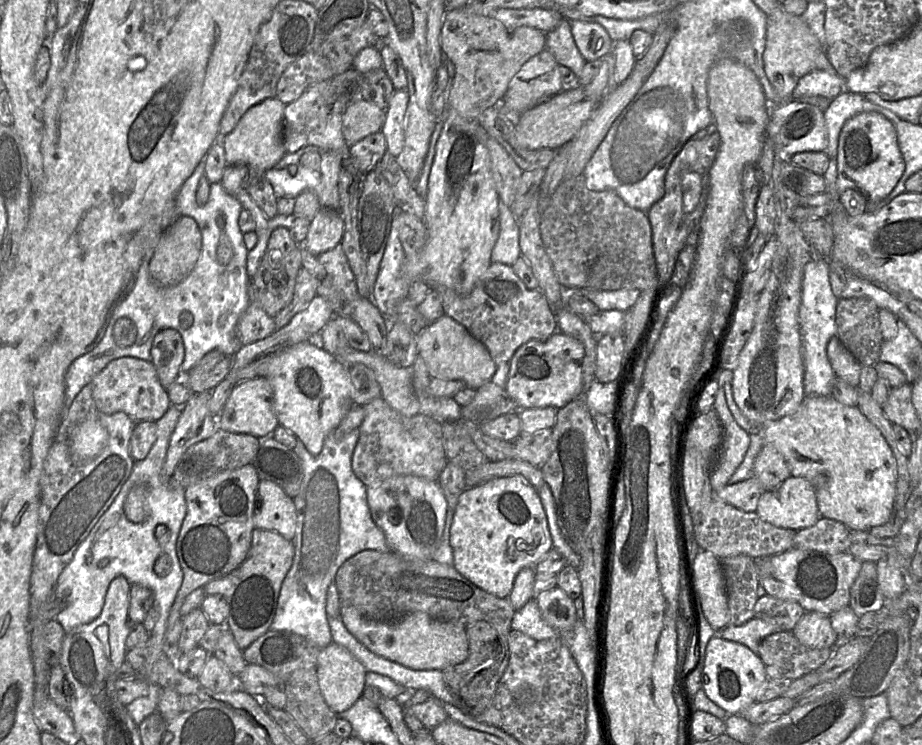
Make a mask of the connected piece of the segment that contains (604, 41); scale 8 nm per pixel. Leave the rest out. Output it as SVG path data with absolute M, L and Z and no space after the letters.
M571 20L570 27L573 39L586 61L603 59L612 51L614 41L600 24Z

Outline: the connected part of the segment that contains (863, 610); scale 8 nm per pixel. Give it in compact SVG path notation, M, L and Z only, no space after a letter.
M862 562L861 570L850 588L849 606L860 618L869 612L879 612L884 600L885 598L878 586L876 563Z

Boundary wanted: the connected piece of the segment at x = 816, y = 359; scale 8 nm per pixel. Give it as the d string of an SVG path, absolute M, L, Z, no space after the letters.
M810 260L804 267L804 275L803 275L803 281L802 281L802 296L801 296L801 304L799 307L799 313L798 313L798 320L799 320L799 327L800 327L800 334L801 334L801 340L802 340L802 356L803 356L803 362L804 362L804 391L805 396L822 396L827 397L831 396L832 394L832 388L835 381L835 374L833 372L833 369L831 367L831 364L829 362L829 359L827 357L827 344L829 340L837 336L837 326L836 326L836 307L838 303L838 299L831 288L830 281L829 281L829 264L827 260Z

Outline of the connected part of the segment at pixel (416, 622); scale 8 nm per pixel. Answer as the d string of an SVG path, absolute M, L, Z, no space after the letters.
M341 604L340 617L347 630L371 652L414 670L440 670L463 663L469 655L466 628L414 612L392 622L366 618L356 608Z

